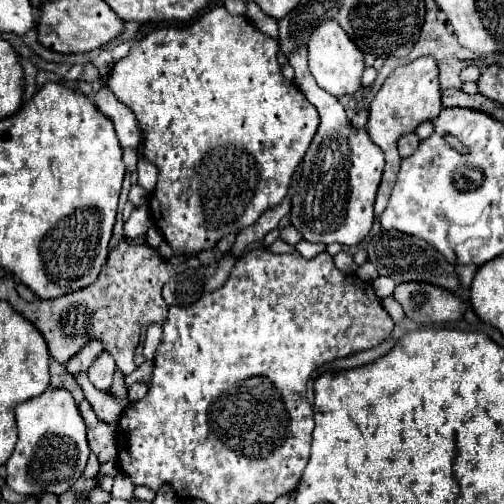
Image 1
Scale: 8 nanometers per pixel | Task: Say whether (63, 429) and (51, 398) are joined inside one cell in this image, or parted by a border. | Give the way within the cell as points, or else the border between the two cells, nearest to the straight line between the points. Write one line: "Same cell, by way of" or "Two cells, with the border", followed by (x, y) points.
Same cell, by way of (57, 415)

